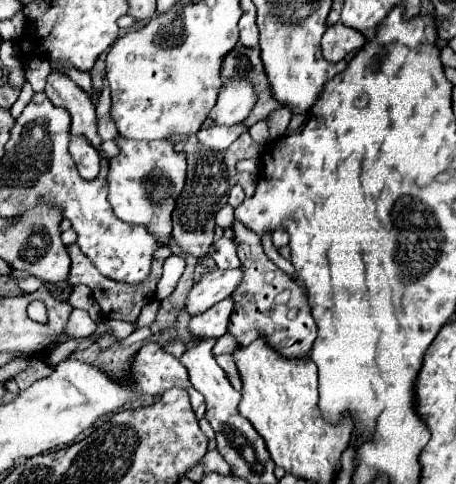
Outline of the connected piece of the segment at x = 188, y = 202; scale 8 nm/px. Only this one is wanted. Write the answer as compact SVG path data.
M245 131L233 145L229 145L223 151L207 149L203 147L195 135L187 139L183 145L183 151L187 155L187 179L181 195L177 197L177 205L173 209L173 239L175 245L183 253L191 253L195 257L207 255L211 243L213 243L213 229L215 229L215 215L221 207L227 205L227 195L233 185L241 185L249 197L253 197L257 187L257 177L251 173L239 173L235 169L235 163L241 159L255 159L261 155L261 145L251 141L249 133Z

